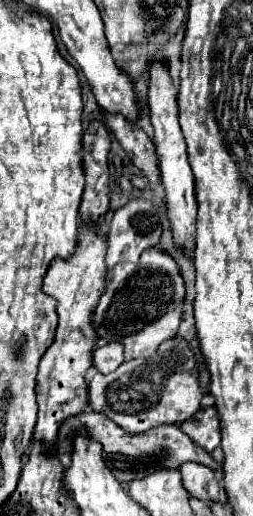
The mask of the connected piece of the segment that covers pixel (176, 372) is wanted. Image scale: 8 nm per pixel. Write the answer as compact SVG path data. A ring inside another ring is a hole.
M183 338L165 340L153 358L123 362L111 374L95 374L89 382L89 402L93 410L109 414L125 430L139 434L161 424L181 424L201 408L203 390L199 386L199 366L191 344Z

